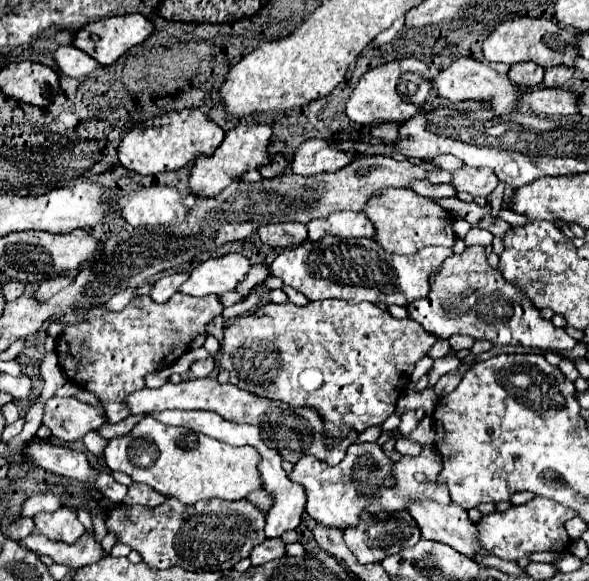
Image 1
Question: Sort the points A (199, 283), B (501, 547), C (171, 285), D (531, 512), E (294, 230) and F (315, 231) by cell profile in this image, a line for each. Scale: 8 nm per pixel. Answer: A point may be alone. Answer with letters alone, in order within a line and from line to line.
A
B D
C
E
F

